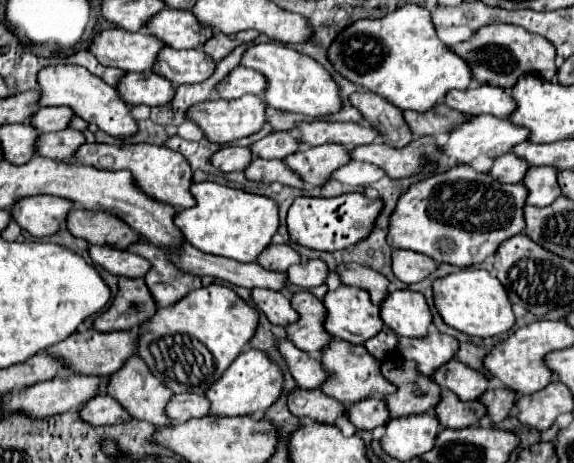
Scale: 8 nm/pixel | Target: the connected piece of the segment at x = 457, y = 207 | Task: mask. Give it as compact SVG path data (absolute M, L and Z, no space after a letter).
M461 164L413 184L397 202L389 224L389 246L417 250L437 262L469 268L495 256L501 242L525 230L525 184L501 184Z

